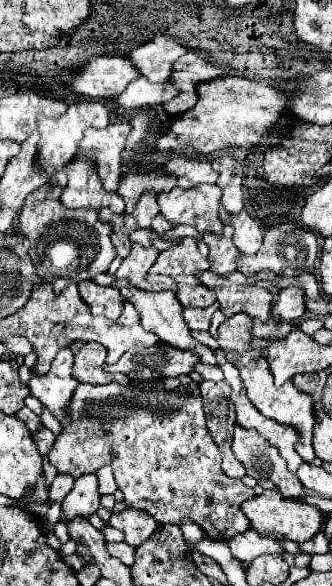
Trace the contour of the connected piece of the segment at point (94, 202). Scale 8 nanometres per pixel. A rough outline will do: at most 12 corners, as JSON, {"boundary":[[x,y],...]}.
{"boundary":[[77,159],[65,167],[61,203],[67,209],[109,207],[123,213],[117,193],[101,187],[95,165]]}

